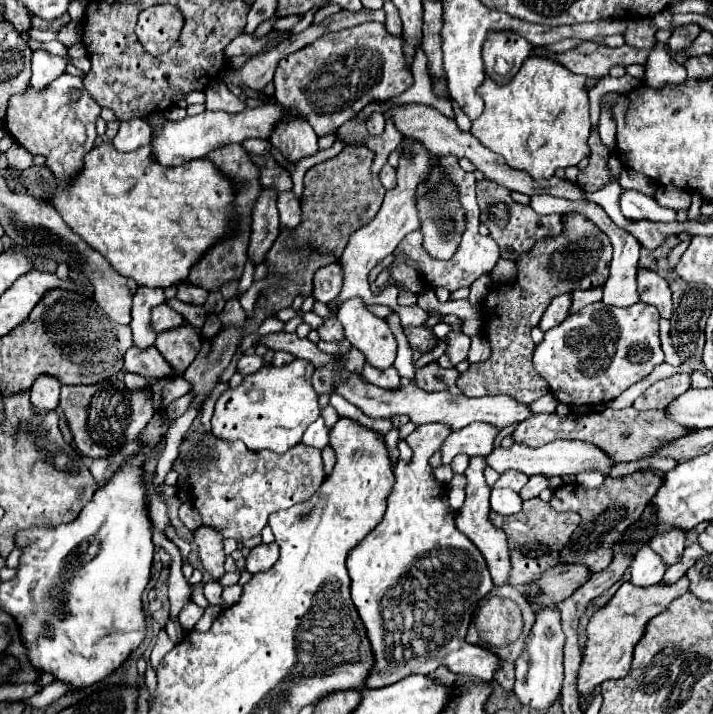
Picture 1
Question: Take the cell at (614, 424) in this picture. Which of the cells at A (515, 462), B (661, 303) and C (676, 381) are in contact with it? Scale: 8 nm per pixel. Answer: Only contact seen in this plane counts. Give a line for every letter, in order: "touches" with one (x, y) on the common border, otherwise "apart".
A: touches (569, 440)
B: apart
C: touches (648, 409)

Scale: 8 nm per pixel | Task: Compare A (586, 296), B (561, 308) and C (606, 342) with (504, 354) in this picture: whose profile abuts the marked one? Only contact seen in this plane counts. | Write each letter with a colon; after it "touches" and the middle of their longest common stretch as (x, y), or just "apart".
A: touches (586, 289)
B: touches (549, 304)
C: touches (537, 371)

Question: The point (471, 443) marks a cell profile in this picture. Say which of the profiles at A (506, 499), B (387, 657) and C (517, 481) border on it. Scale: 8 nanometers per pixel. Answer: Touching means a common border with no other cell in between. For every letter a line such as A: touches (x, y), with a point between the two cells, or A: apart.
A: apart
B: touches (444, 441)
C: apart

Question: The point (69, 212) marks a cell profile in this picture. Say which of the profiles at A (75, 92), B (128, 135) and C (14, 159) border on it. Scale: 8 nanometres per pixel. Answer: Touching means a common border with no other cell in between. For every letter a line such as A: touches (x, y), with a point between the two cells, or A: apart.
A: touches (78, 171)
B: touches (127, 151)
C: apart

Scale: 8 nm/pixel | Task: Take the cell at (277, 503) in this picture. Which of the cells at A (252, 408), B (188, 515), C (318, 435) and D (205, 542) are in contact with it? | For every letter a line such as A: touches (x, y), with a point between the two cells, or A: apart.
A: touches (252, 449)
B: touches (197, 512)
C: touches (311, 446)
D: touches (214, 529)

